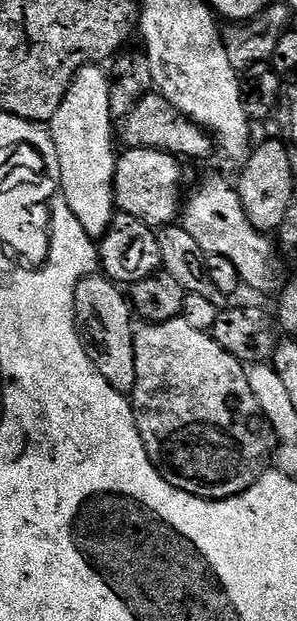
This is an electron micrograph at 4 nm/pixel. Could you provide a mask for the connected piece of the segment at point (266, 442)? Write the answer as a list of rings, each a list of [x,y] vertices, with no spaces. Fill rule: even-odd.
[[[181,316],[168,322],[143,322],[135,327],[135,355],[137,356],[137,384],[131,389],[129,405],[135,409],[135,430],[141,432],[145,452],[149,452],[151,462],[159,470],[169,486],[181,488],[184,494],[192,494],[201,500],[230,500],[235,494],[246,494],[249,487],[255,485],[258,478],[264,477],[266,466],[273,454],[273,438],[269,427],[259,412],[259,405],[249,388],[248,367],[238,362],[217,340],[211,338],[205,330],[192,328]]]

